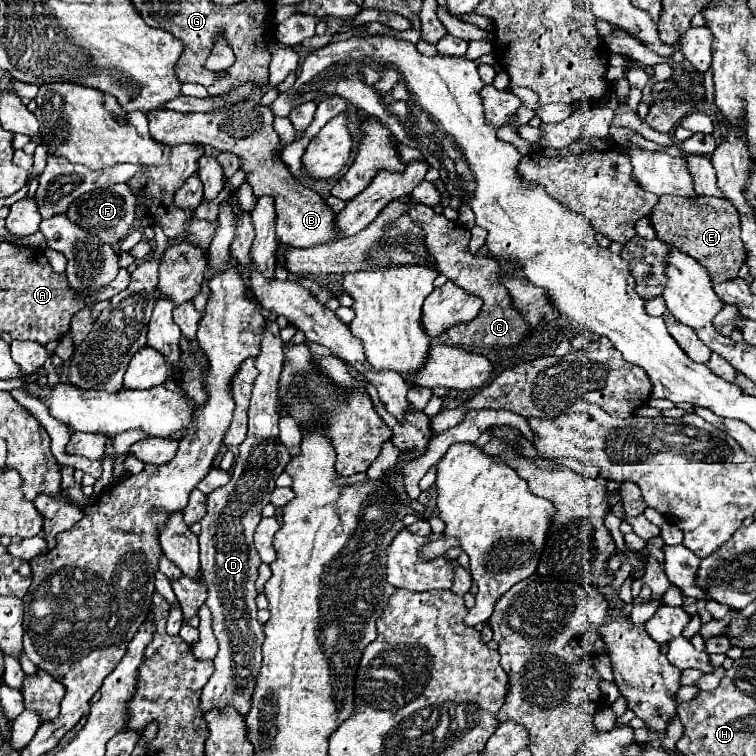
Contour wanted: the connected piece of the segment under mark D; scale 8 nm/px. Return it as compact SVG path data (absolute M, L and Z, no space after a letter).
M263 310L267 316L267 328L261 340L261 352L255 358L259 376L255 378L251 408L249 408L249 430L245 442L239 446L239 460L235 460L229 484L213 490L207 496L207 514L201 520L201 570L203 582L207 586L205 604L213 614L213 634L219 642L219 652L215 656L215 672L203 688L201 710L233 706L241 714L251 710L251 694L255 688L257 672L261 668L261 646L265 640L263 624L257 620L257 588L255 580L259 576L261 558L253 544L253 534L259 524L261 510L269 502L275 488L277 476L285 470L291 460L285 444L279 440L279 412L277 410L277 382L283 370L283 340L279 336L279 326L275 316Z

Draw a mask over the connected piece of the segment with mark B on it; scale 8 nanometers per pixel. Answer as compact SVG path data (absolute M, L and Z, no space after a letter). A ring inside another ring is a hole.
M263 90L255 96L237 102L235 106L225 106L215 112L193 112L181 114L171 110L155 110L149 112L149 134L153 134L155 142L177 146L179 138L183 142L197 142L203 146L213 146L217 150L227 150L243 158L243 170L249 172L247 182L253 186L257 198L269 194L275 198L277 208L277 238L289 246L305 248L305 246L319 246L325 242L335 242L337 230L333 230L335 212L331 206L311 188L299 184L289 174L287 166L281 160L273 160L273 150L279 144L279 136L273 130L273 114L269 108L259 104Z

